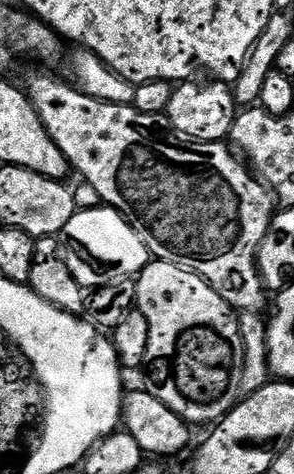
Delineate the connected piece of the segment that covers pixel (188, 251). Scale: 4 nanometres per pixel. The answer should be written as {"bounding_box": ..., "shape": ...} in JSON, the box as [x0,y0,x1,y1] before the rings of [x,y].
{"bounding_box":[27,75,275,313],"shape":[[[37,75],[30,81],[29,87],[27,86],[27,94],[33,103],[33,107],[39,113],[39,117],[43,121],[47,133],[55,141],[55,145],[59,145],[63,157],[67,157],[70,168],[76,174],[78,171],[82,175],[80,178],[93,186],[95,193],[99,193],[102,204],[120,211],[128,219],[131,226],[139,233],[141,240],[147,245],[153,259],[171,261],[171,265],[179,265],[183,269],[203,277],[213,286],[215,293],[219,293],[219,297],[223,297],[223,301],[227,301],[227,305],[238,313],[264,312],[267,288],[265,282],[261,280],[261,274],[257,268],[257,250],[263,241],[263,237],[267,237],[267,229],[271,225],[275,214],[275,206],[273,207],[275,199],[269,188],[253,174],[252,170],[224,142],[199,143],[184,138],[172,130],[162,116],[139,113],[139,109],[135,109],[127,103],[104,103],[101,99],[86,95],[84,91],[78,89],[72,82],[70,83],[64,83],[63,80],[56,79],[53,75]]]}

